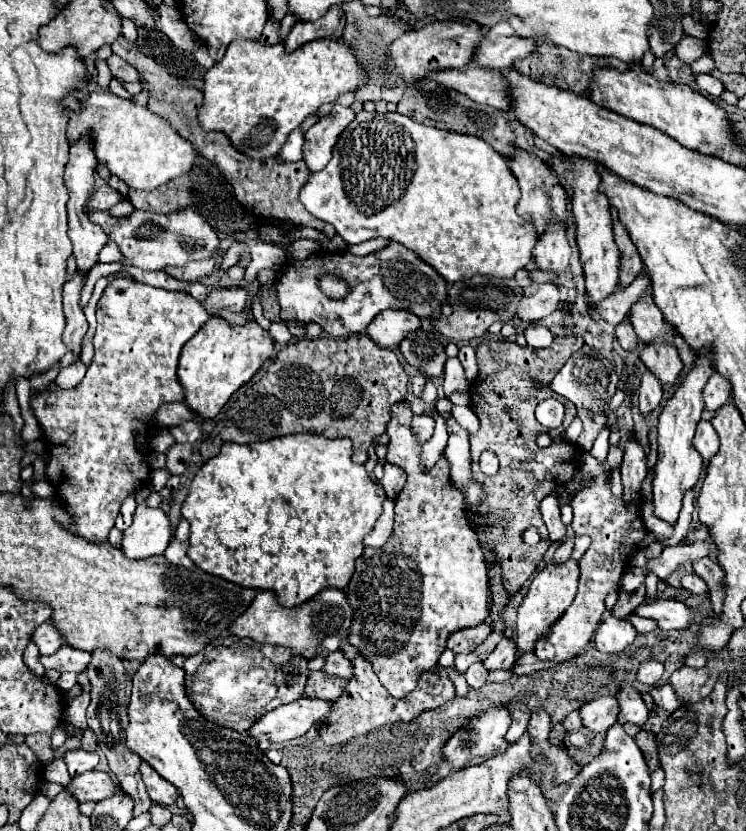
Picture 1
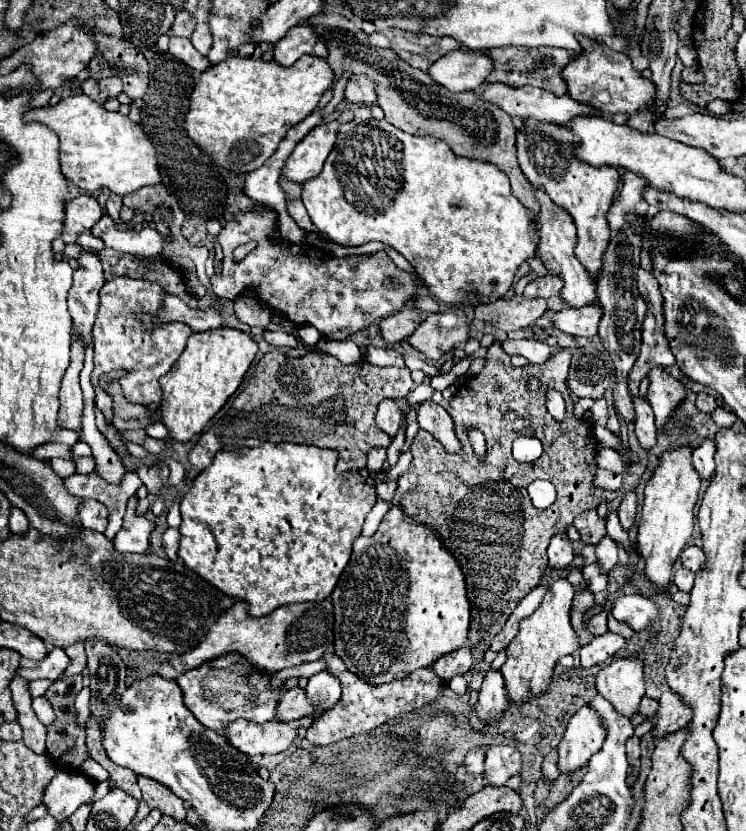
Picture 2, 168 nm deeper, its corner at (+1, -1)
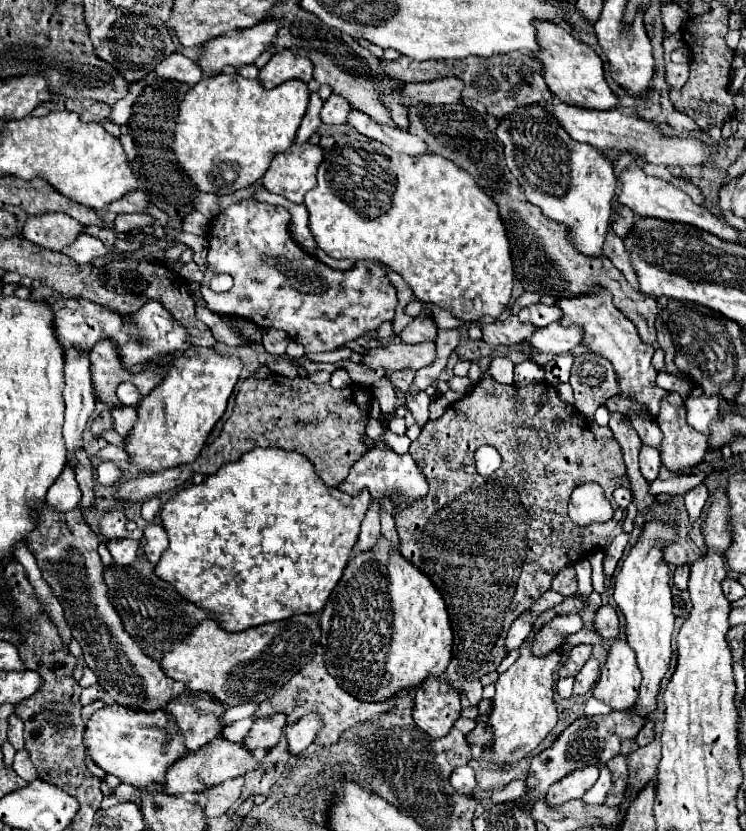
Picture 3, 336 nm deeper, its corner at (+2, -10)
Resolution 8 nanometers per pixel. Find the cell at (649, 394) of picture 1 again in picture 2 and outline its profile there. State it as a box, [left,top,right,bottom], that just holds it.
[635,399,657,451]

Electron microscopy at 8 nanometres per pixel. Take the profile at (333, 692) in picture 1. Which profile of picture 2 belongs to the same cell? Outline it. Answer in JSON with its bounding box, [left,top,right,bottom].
[275,687,313,721]

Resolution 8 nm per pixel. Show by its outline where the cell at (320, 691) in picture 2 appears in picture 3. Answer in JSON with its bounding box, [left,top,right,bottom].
[286,712,322,754]

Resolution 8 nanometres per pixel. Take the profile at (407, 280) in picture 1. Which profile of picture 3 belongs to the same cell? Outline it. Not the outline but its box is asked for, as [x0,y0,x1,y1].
[202,200,398,352]

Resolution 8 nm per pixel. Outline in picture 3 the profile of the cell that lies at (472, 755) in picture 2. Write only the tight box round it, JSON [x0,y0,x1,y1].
[450,764,474,794]

